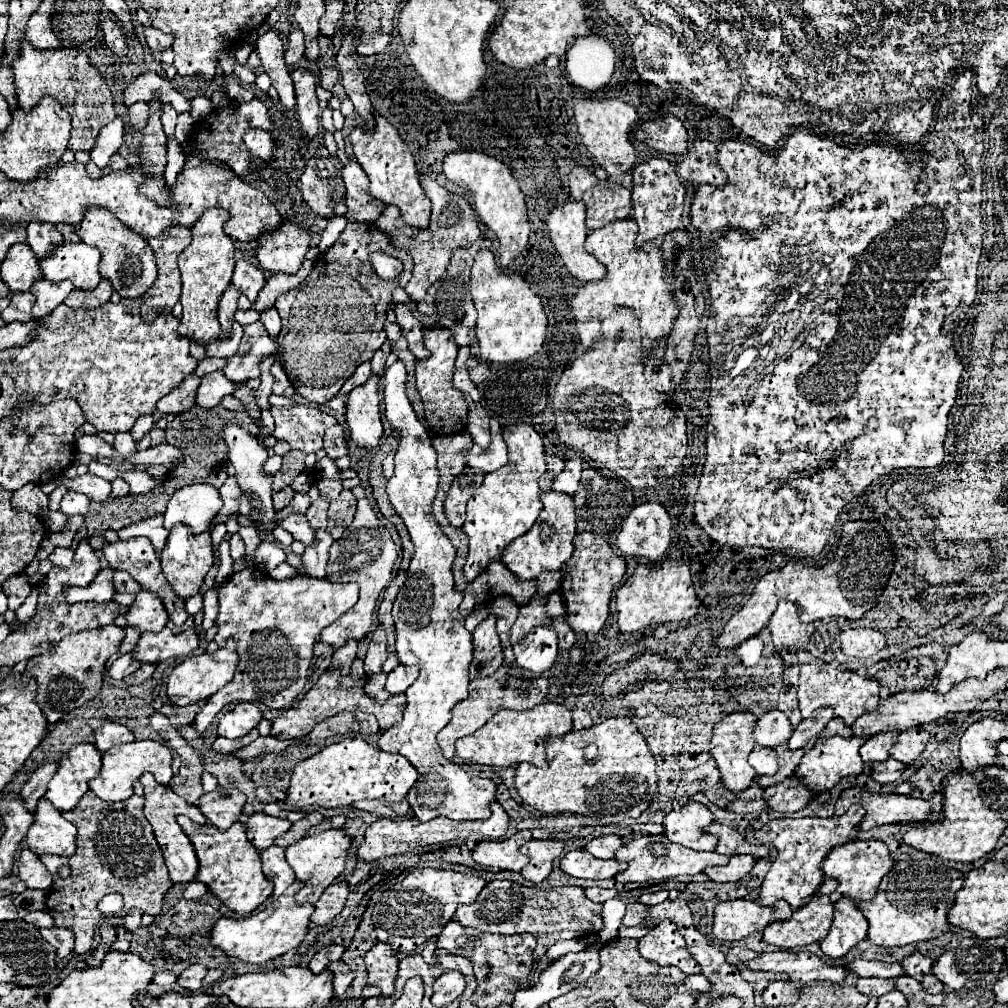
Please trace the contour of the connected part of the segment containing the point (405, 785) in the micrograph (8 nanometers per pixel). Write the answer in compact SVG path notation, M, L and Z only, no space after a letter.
M352 737L324 747L316 755L296 765L290 779L286 805L294 809L302 809L308 805L336 809L366 799L394 803L406 799L418 777L418 771L402 755L384 753L382 749L368 745L364 739Z

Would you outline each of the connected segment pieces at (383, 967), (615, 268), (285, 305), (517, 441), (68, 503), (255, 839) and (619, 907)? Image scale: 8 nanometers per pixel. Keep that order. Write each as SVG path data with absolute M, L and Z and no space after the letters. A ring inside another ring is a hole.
M376 943L366 953L366 969L368 969L368 985L374 985L382 991L384 997L394 993L394 981L398 975L398 955L386 943Z
M634 219L612 221L586 237L588 253L596 255L600 263L606 265L608 273L598 283L586 283L580 287L572 301L572 313L576 317L576 331L584 347L600 333L600 323L618 307L634 309L640 327L644 331L644 349L650 351L656 345L656 339L666 337L672 329L674 319L678 317L676 297L672 293L672 277L666 273L666 259L658 241L648 241L646 247L636 245L638 225ZM648 249L648 251L646 251Z
M296 287L288 293L282 293L274 303L280 313L280 319L282 319L282 329L288 329L288 321L292 321L292 305L296 305L296 297L300 297L300 287Z
M528 423L508 425L502 435L508 445L508 465L488 473L482 487L470 497L466 505L466 521L462 529L470 539L470 551L464 565L464 577L468 581L480 575L480 571L492 559L502 559L504 547L516 537L524 535L542 511L542 503L538 499L538 479L546 471L542 437L536 433L534 425Z
M68 491L60 503L60 511L66 515L86 515L88 505L90 505L90 499L86 495Z
M254 813L250 817L250 821L246 823L246 831L248 831L248 841L258 849L264 851L270 845L274 845L274 839L284 835L290 827L290 821L286 819L276 819L276 817L268 817L266 813Z
M610 899L610 901L604 903L604 909L602 909L604 929L598 933L600 939L602 939L604 943L616 939L616 935L618 935L618 927L620 927L620 923L622 923L624 913L626 913L626 905L624 905L624 901L620 901L620 899Z

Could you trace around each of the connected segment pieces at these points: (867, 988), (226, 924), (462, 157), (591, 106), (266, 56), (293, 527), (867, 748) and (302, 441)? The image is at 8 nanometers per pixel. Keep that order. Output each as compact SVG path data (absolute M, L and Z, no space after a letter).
M858 979L856 989L868 997L880 997L888 991L894 989L894 981L884 981L884 979Z
M294 881L288 891L278 897L276 901L270 903L270 907L244 917L244 919L230 919L230 917L220 917L214 927L210 929L210 943L224 951L228 957L246 961L246 963L254 963L254 965L264 965L284 953L288 953L290 949L296 949L306 933L308 933L308 923L310 923L310 915L314 913L314 905L304 903L304 905L296 905L294 901L294 893L300 889L300 881Z
M462 151L462 153L450 153L442 163L442 171L450 181L464 183L464 187L470 193L474 211L478 213L482 223L496 233L500 241L501 266L508 266L514 257L520 255L522 247L528 245L528 235L530 235L524 193L520 191L520 185L510 173L510 169L490 155L478 151Z
M580 99L574 105L574 115L578 131L582 135L582 143L610 177L622 171L630 171L636 165L636 149L630 143L630 129L638 119L638 113L632 105L618 99Z
M268 29L266 35L258 37L256 51L260 55L264 71L270 75L272 85L276 87L276 91L280 95L280 101L288 109L294 109L294 105L296 105L294 85L292 85L292 77L290 77L290 71L288 71L286 61L284 61L286 47L282 43L282 33L276 29Z
M290 513L282 523L280 523L282 529L290 531L294 535L294 539L300 539L304 545L310 545L312 541L312 535L314 535L314 529L308 525L306 517L304 515L296 515L296 513Z
M882 731L882 733L876 733L872 735L860 749L860 755L862 755L862 761L866 763L866 767L870 767L872 763L880 763L884 761L888 755L888 749L896 743L898 739L898 733L896 731Z
M292 405L292 407L270 407L274 417L274 437L290 443L292 449L304 453L316 453L322 449L324 431L336 425L336 419L318 407Z

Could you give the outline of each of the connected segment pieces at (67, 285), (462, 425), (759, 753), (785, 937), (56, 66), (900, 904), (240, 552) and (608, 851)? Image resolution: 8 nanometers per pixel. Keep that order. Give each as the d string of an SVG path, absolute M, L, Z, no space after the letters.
M40 279L34 281L34 285L30 287L30 291L36 295L36 303L34 303L34 317L46 317L52 313L52 309L56 305L60 305L68 293L74 289L72 281L60 281L60 283L52 283L48 279Z
M432 329L426 331L424 335L424 345L430 351L430 357L424 361L416 363L416 389L422 397L424 403L424 419L426 411L430 415L430 425L434 433L438 435L450 435L450 433L460 433L466 429L466 413L468 405L464 395L452 387L452 375L454 375L454 361L458 353L458 345L454 343L452 331L450 329Z
M756 745L752 749L748 761L756 769L758 775L774 775L778 771L778 759L776 759L776 751L774 749Z
M824 879L820 889L812 895L810 903L796 909L792 919L772 923L762 931L764 941L780 949L796 949L816 941L822 941L828 935L828 929L834 919L834 907L830 903L830 893L836 889L836 881Z
M22 41L20 57L12 63L12 69L18 107L24 113L30 113L42 97L50 95L60 101L62 107L72 115L72 137L68 143L70 151L90 151L100 129L116 117L108 83L98 69L90 67L90 57L84 53L84 47L40 51L34 49L28 41Z
M934 857L894 863L890 873L884 875L876 897L858 903L858 909L870 923L868 939L874 945L890 949L940 937L950 929L948 911L962 885L964 875L940 861L934 861Z
M234 533L230 537L230 553L232 553L232 559L242 559L244 557L244 541L238 533Z
M602 835L592 839L586 845L586 851L592 853L596 859L612 859L620 847L622 847L622 839L618 835Z

